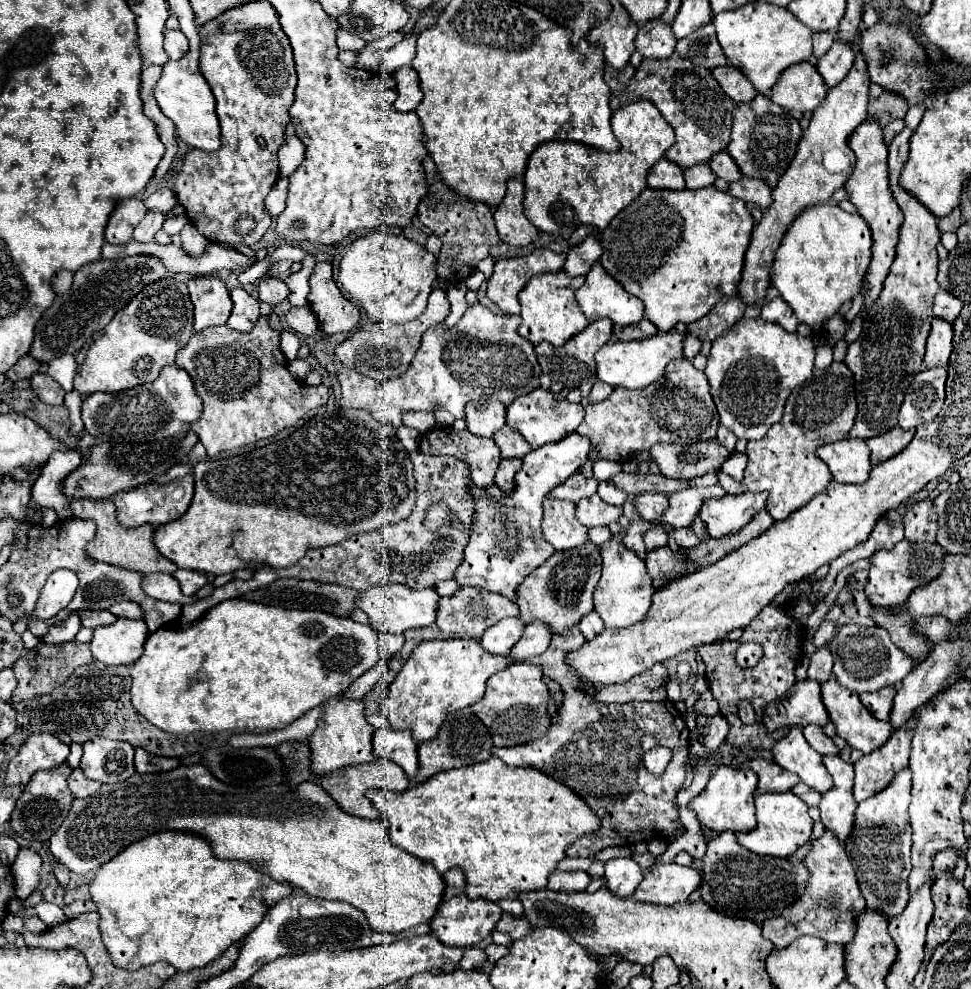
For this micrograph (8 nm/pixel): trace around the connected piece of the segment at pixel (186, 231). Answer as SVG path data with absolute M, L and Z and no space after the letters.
M188 223L182 231L180 231L180 237L182 237L182 247L186 249L188 255L202 255L202 251L206 249L206 245L210 243L206 237L202 237L202 233L192 225Z

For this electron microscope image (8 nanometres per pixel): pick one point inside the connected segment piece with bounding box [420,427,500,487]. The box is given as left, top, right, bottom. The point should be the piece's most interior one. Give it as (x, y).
(482, 455)

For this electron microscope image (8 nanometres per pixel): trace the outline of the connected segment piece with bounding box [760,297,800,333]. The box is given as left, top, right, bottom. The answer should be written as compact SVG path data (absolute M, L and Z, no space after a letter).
M776 297L772 301L768 301L764 307L762 307L762 319L766 321L772 321L772 323L778 323L782 325L786 331L796 331L798 327L798 317L794 315L794 311L790 309L790 305L782 299L782 297Z

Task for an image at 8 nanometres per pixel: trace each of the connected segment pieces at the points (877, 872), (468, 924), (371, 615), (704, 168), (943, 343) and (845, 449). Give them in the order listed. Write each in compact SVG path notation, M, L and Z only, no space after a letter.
M902 769L886 789L862 801L856 809L854 827L846 839L846 853L856 869L860 891L866 907L882 911L888 917L900 915L908 903L906 879L910 875L910 847L912 829L908 821L910 805L910 769Z
M450 869L442 875L444 879L444 893L442 893L442 901L436 909L436 915L432 917L432 923L430 923L430 929L432 933L438 937L440 943L448 945L448 947L472 947L472 945L478 945L482 939L486 939L496 923L500 921L502 917L502 909L496 905L496 903L490 903L486 899L466 899L466 895L462 895L462 887L466 887L466 881L464 881L464 875L462 871L456 869Z
M382 583L362 591L356 599L356 607L368 615L368 623L378 633L404 633L414 627L434 623L438 593L434 589L410 589L400 583Z
M698 163L684 169L684 181L688 189L702 189L716 181L716 175L710 171L708 163Z
M934 319L926 341L924 367L926 369L946 367L950 353L952 353L952 325L942 323L942 319Z
M844 439L818 447L822 459L834 481L838 483L864 483L870 475L870 451L862 439Z

